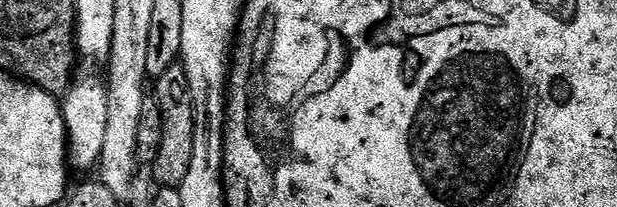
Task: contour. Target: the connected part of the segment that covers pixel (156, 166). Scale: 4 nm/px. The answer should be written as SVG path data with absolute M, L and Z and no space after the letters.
M176 62L165 70L165 74L154 77L153 84L153 98L161 110L161 150L157 150L157 158L149 165L149 172L155 175L159 188L179 189L185 182L185 174L189 174L189 162L193 162L195 104L191 100L189 78L182 63Z

